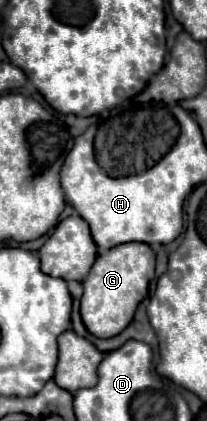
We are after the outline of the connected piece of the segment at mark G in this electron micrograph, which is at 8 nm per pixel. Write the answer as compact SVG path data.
M129 242L109 250L109 256L101 254L95 260L95 266L91 268L87 280L83 280L85 292L81 298L81 316L87 330L97 338L113 338L121 330L125 330L127 324L133 320L137 304L148 295L150 284L157 284L156 275L149 282L153 274L155 254L147 244Z

